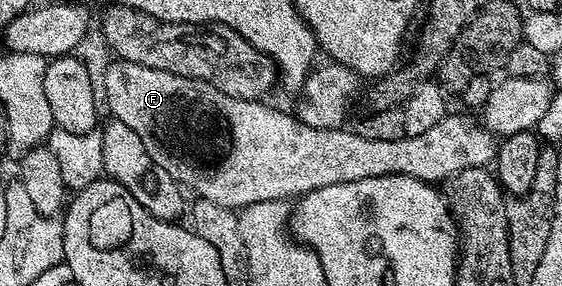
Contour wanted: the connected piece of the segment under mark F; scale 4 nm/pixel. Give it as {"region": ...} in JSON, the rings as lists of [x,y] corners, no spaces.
{"region":[[[127,59],[114,61],[114,64],[106,71],[106,103],[110,106],[111,112],[109,114],[113,118],[124,121],[124,125],[128,125],[128,129],[133,129],[136,133],[140,133],[140,137],[144,141],[144,149],[148,149],[148,157],[152,157],[152,161],[156,161],[156,165],[160,165],[160,169],[165,169],[183,188],[189,189],[191,187],[195,191],[193,193],[195,196],[208,201],[216,201],[216,205],[224,205],[231,209],[241,209],[253,203],[272,201],[273,199],[294,201],[303,195],[320,189],[324,185],[340,185],[344,181],[364,181],[364,177],[403,175],[404,177],[416,177],[425,183],[438,185],[447,179],[451,179],[453,175],[460,173],[464,169],[489,168],[498,156],[499,140],[488,128],[482,126],[477,118],[469,119],[466,115],[448,113],[432,129],[415,135],[406,134],[400,141],[372,141],[369,137],[360,137],[354,134],[353,130],[350,129],[336,131],[332,129],[312,129],[312,125],[304,125],[293,114],[285,115],[284,112],[277,111],[274,107],[265,107],[265,102],[252,99],[233,99],[224,93],[220,93],[220,89],[216,89],[210,83],[205,83],[199,79],[180,77],[176,73],[148,69],[148,65],[140,65]]]}

